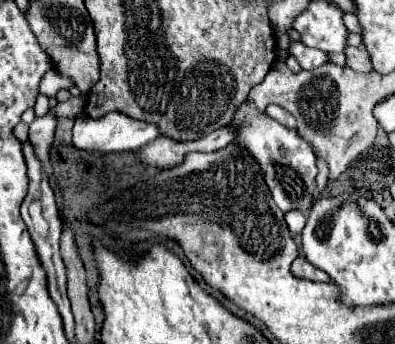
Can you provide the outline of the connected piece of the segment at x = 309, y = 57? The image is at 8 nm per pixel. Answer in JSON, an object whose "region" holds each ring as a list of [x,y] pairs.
{"region":[[[290,41],[288,53],[290,53],[292,57],[296,57],[296,61],[300,63],[300,67],[306,69],[306,71],[312,71],[312,69],[316,69],[316,67],[320,67],[322,63],[328,61],[328,53],[310,49],[310,47],[302,45],[300,41]]]}

